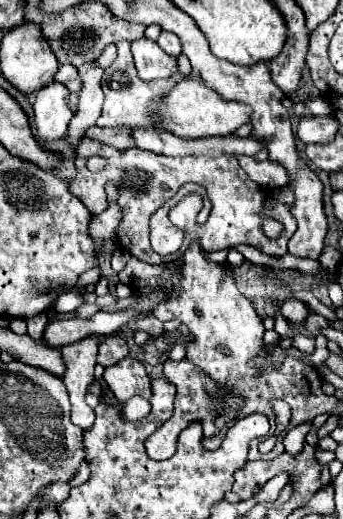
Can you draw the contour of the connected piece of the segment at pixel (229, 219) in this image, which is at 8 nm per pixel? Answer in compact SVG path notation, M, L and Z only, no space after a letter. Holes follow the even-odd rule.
M82 139L82 143L78 145L78 155L76 155L76 179L70 183L70 193L78 195L78 199L82 199L82 203L86 205L86 209L92 215L98 215L98 213L106 211L110 205L108 195L106 195L106 183L114 183L120 189L118 205L122 207L122 219L120 219L120 225L116 229L116 237L122 243L120 247L126 249L130 255L152 265L176 261L194 239L202 245L204 251L218 251L218 249L226 249L230 245L246 243L246 245L258 247L260 251L264 251L268 255L280 257L280 255L288 253L286 245L296 231L296 223L294 223L294 217L290 215L290 211L278 201L260 201L260 199L264 199L262 187L258 183L254 183L244 173L244 169L238 165L238 161L230 155L168 157L168 155L156 155L156 153L134 149L134 147L132 149L116 149L112 145L104 145L104 143L94 141L94 139ZM90 157L104 157L106 167L100 171L90 171L88 169ZM184 183L202 185L206 189L210 203L212 203L212 211L210 211L210 217L206 221L206 227L198 229L200 233L188 233L184 229L186 239L184 239L180 251L163 257L151 248L149 219L154 213L154 209L158 209L166 201L166 195L170 195L170 197L176 195L176 191ZM264 215L270 215L272 219L278 219L284 225L284 231L278 239L264 237L264 233L260 229Z

